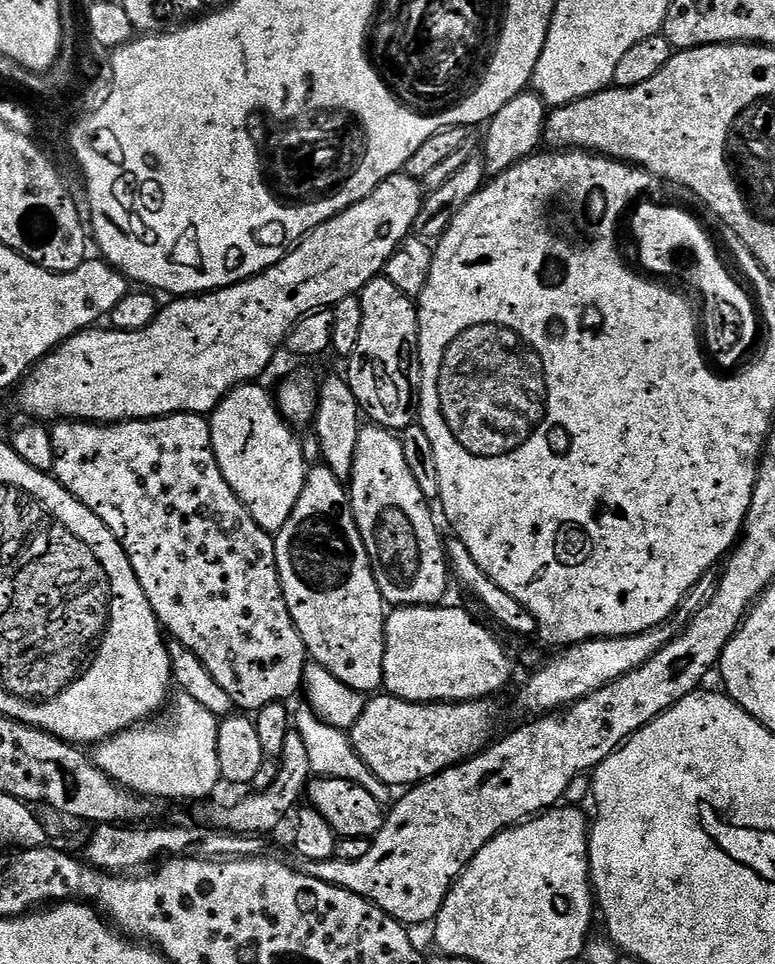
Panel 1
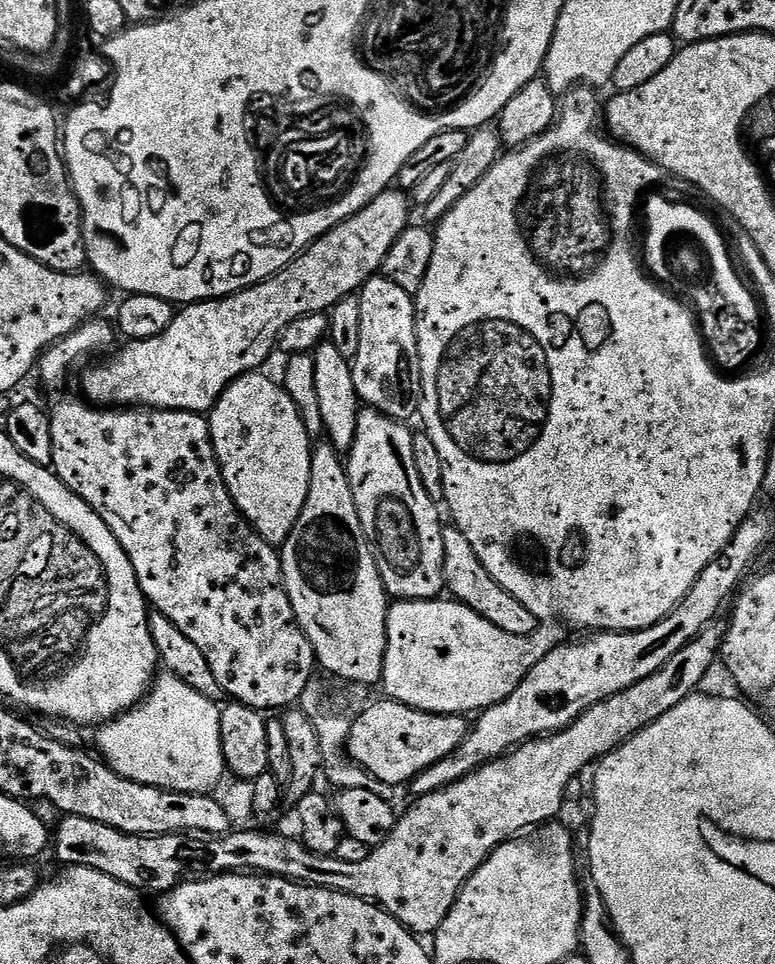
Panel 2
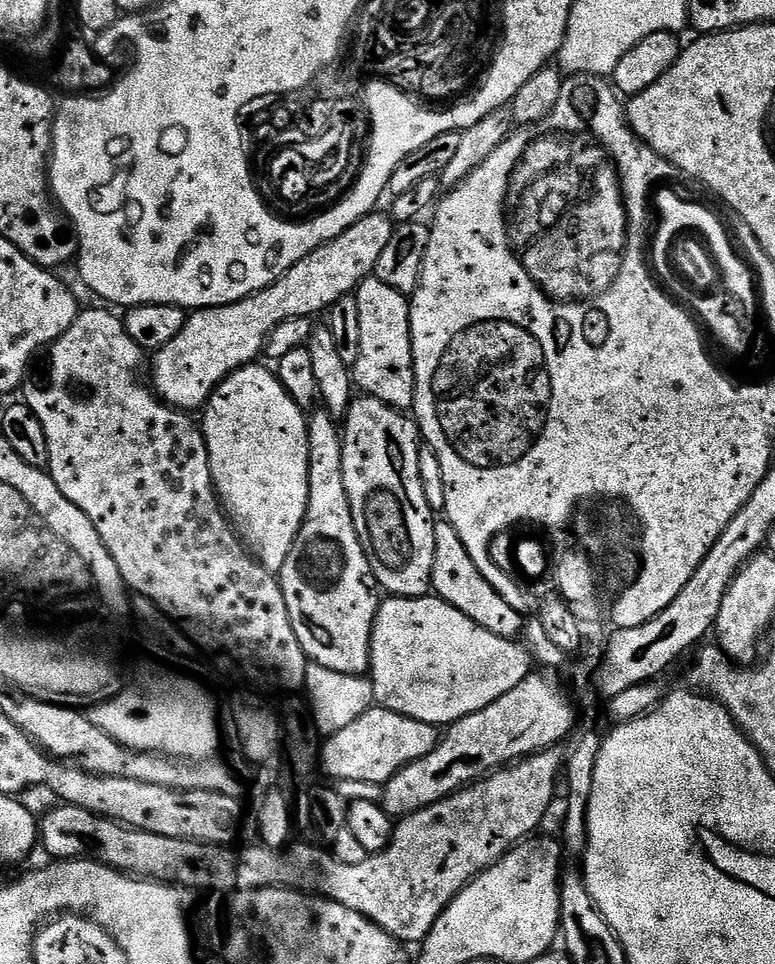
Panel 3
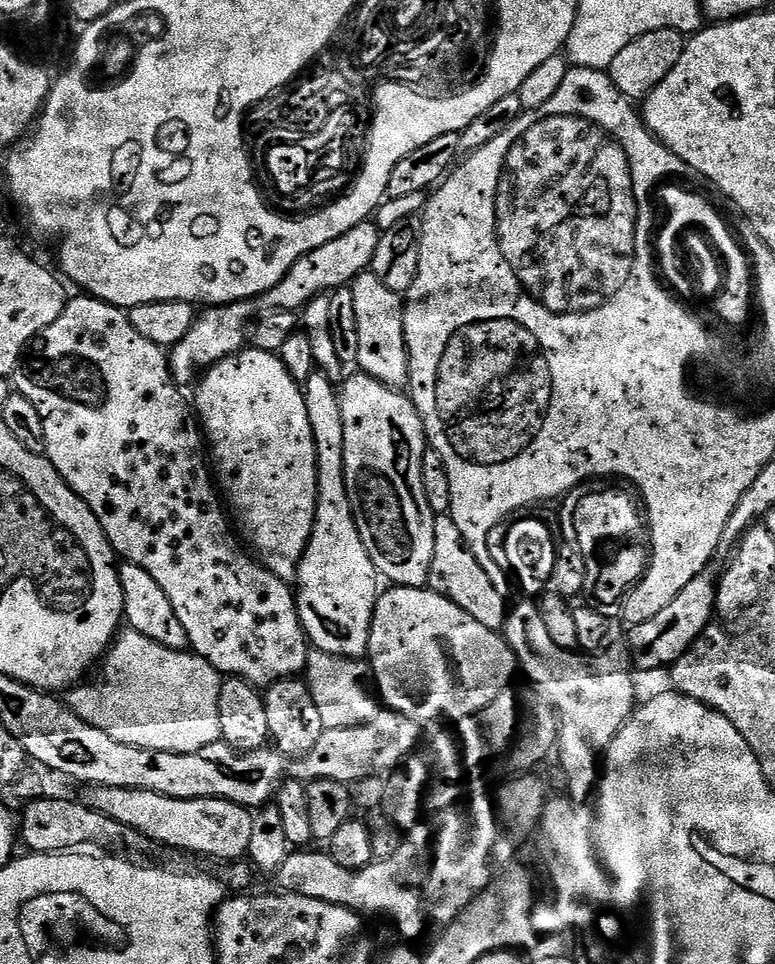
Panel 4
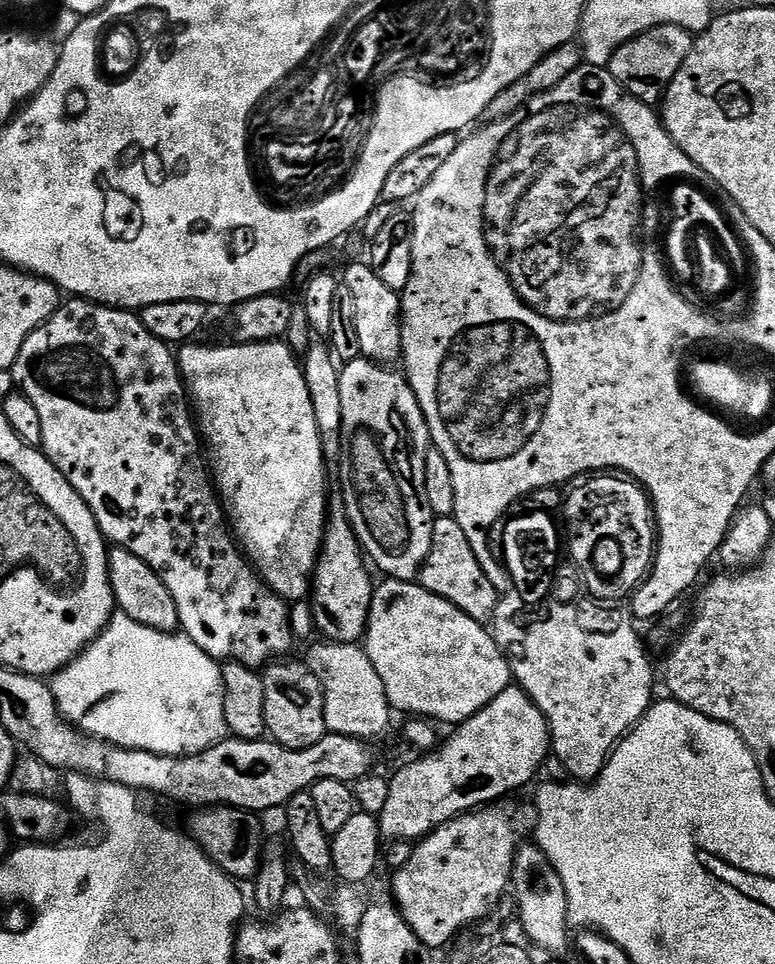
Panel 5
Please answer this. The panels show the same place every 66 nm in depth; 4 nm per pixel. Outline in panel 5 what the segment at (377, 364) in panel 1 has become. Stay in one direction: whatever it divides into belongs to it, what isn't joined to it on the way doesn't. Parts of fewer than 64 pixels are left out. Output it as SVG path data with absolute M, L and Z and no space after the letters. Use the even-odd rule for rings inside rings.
M371 263L352 264L342 272L342 284L350 290L350 298L354 298L354 318L358 322L358 342L360 354L365 360L376 364L392 366L402 356L402 296L390 290L390 286L378 279Z

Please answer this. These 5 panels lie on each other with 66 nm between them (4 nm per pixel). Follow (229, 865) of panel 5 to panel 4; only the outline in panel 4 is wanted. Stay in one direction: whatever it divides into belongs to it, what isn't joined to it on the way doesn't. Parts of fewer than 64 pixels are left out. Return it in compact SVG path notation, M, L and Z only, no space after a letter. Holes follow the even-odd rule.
M106 786L83 789L82 803L103 816L117 820L133 833L141 832L168 848L209 856L219 862L235 862L248 856L255 815L249 809L222 798L166 798L150 790L126 790Z

